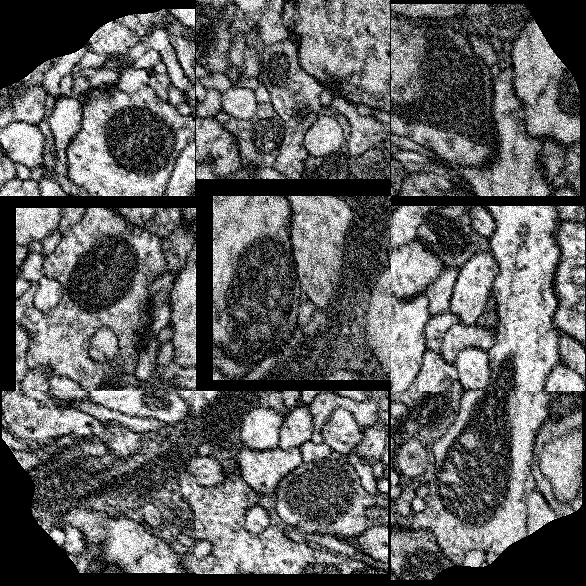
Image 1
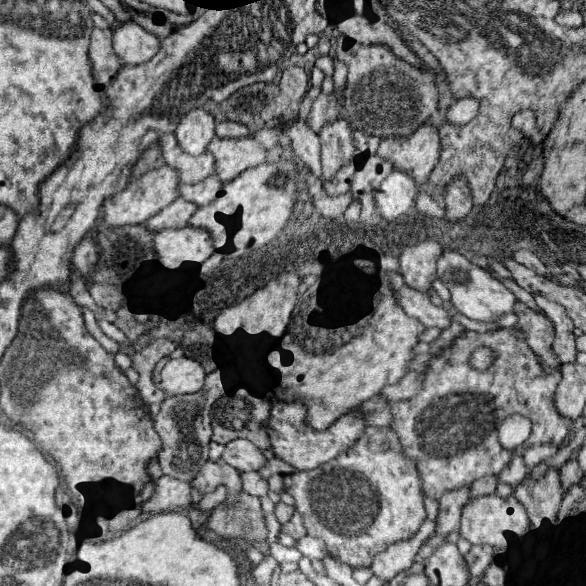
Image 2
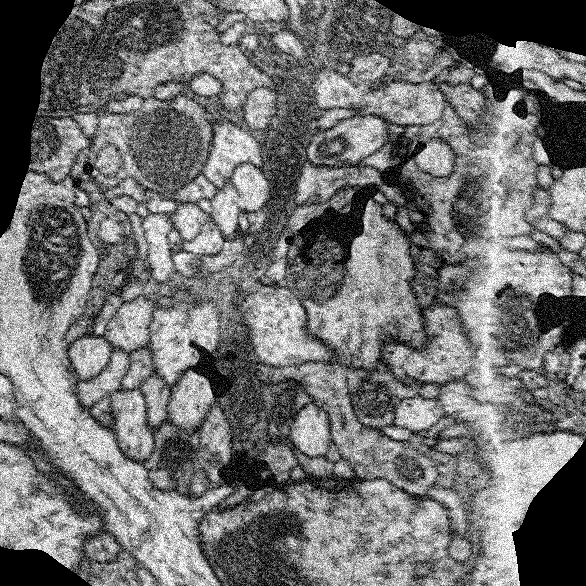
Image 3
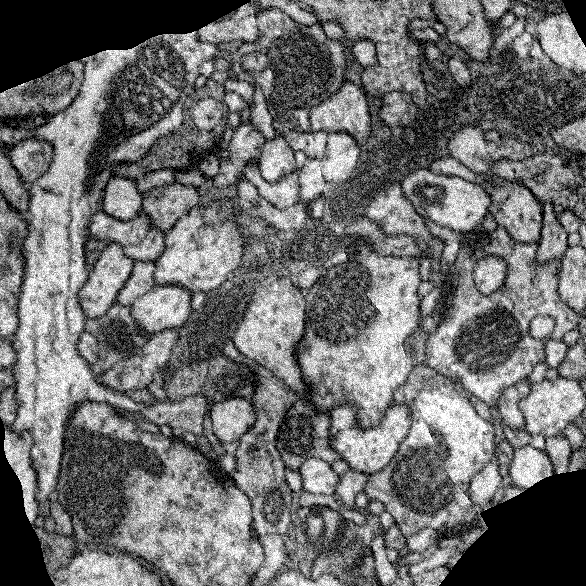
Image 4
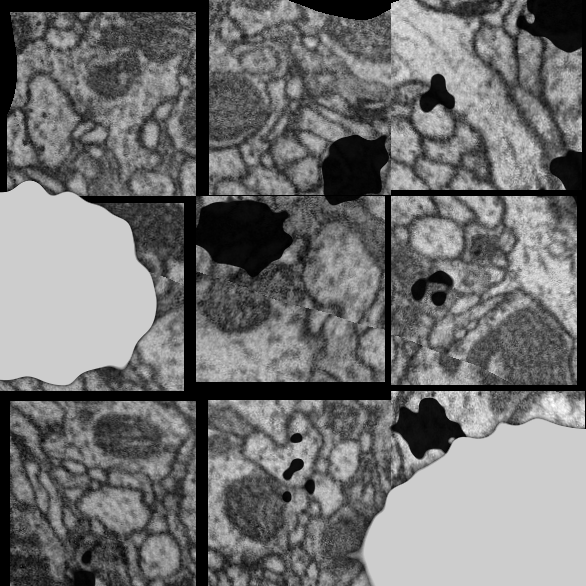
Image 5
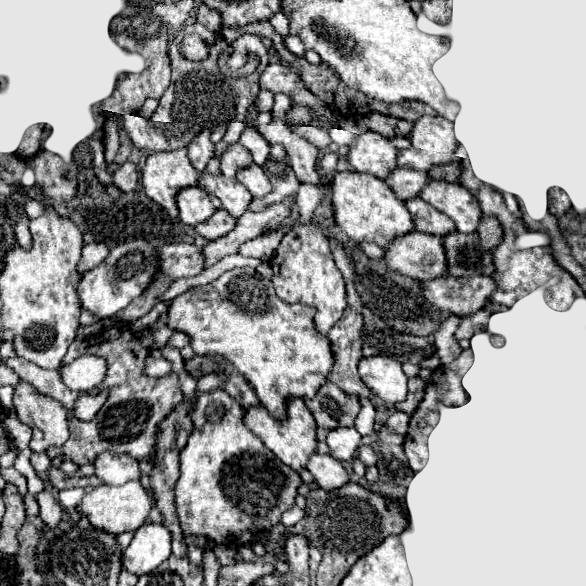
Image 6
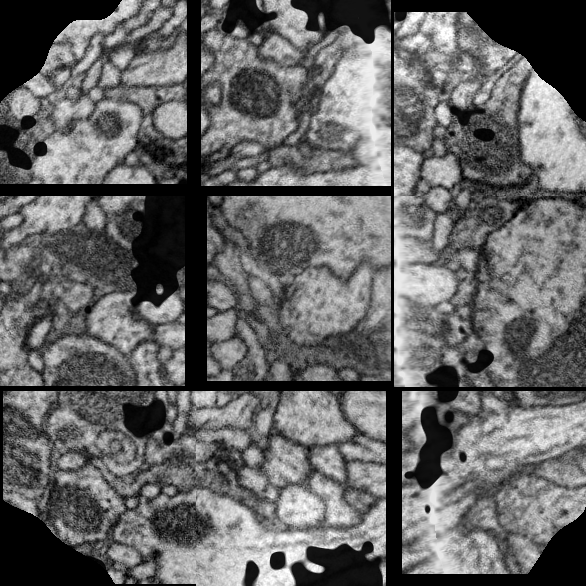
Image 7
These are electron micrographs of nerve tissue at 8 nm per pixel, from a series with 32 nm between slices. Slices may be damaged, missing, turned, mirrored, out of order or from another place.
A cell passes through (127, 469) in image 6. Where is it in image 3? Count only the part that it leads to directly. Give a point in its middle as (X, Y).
(537, 216)

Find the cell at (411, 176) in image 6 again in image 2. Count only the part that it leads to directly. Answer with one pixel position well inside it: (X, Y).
(203, 193)

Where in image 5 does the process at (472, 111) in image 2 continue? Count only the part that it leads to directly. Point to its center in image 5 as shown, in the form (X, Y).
(150, 131)

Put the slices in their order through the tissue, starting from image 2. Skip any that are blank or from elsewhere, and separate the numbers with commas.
2, 1, 4, 3, 5, 7, 6

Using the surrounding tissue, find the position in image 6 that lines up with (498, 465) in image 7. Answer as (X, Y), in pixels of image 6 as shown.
(542, 251)

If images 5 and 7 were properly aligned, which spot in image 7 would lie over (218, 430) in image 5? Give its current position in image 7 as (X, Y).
(320, 144)

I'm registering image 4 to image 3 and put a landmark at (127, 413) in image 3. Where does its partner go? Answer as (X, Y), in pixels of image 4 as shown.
(107, 272)

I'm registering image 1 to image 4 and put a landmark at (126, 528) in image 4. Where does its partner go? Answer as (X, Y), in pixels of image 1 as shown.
(408, 42)

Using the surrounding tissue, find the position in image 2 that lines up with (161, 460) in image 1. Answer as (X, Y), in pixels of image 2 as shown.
(485, 224)

